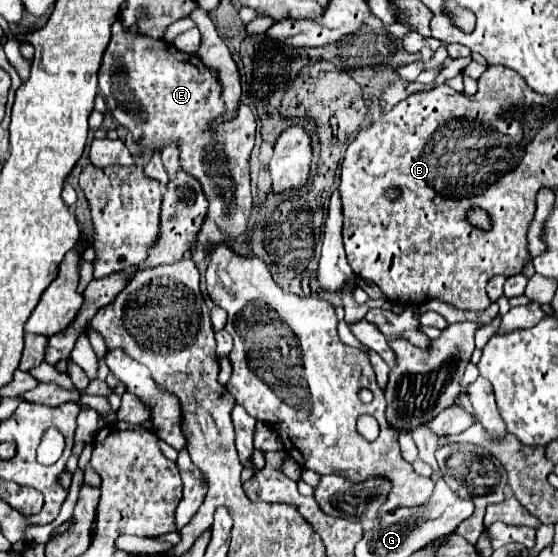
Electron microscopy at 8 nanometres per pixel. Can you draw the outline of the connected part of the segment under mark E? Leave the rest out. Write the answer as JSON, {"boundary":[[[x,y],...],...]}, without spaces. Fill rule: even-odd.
{"boundary":[[[115,23],[111,27],[111,41],[105,49],[99,71],[99,93],[103,95],[111,115],[133,133],[135,143],[151,151],[163,151],[169,143],[175,143],[181,157],[181,169],[195,177],[207,195],[209,219],[213,219],[227,235],[245,233],[247,219],[251,215],[249,155],[255,145],[257,119],[245,103],[239,103],[235,117],[213,125],[219,117],[225,115],[221,81],[215,69],[205,65],[195,53],[181,53],[167,41],[155,41],[151,37],[131,37],[131,33],[123,33],[123,27]]]}

